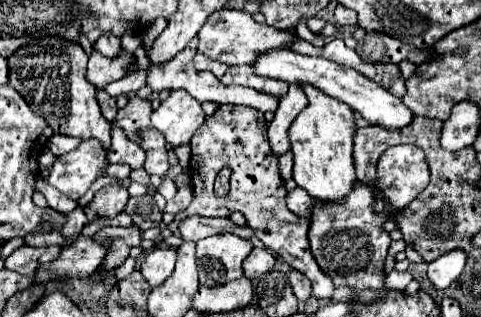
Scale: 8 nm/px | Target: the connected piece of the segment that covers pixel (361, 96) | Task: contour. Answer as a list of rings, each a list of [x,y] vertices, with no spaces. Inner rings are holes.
[[[270,51],[264,53],[256,63],[254,63],[254,71],[258,75],[266,75],[272,79],[280,79],[286,83],[296,83],[296,85],[312,85],[312,87],[322,87],[322,91],[330,97],[340,99],[342,103],[350,105],[356,113],[360,113],[368,123],[386,127],[386,129],[402,129],[406,125],[410,125],[412,121],[412,113],[410,109],[392,93],[388,93],[382,85],[366,79],[364,75],[360,75],[356,69],[352,67],[344,67],[338,65],[334,61],[328,61],[324,57],[308,57],[308,55],[300,55],[296,51]]]

